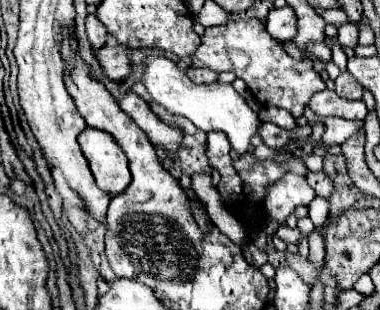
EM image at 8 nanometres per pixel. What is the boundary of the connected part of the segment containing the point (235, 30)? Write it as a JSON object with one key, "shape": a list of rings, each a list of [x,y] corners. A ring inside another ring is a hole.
{"shape":[[[257,18],[231,20],[225,26],[205,28],[201,46],[191,56],[195,68],[211,68],[215,72],[231,70],[237,78],[245,80],[249,90],[263,106],[277,106],[289,110],[295,118],[303,116],[303,108],[315,92],[325,90],[325,81],[313,68],[311,60],[291,58],[283,46],[273,40]]]}

